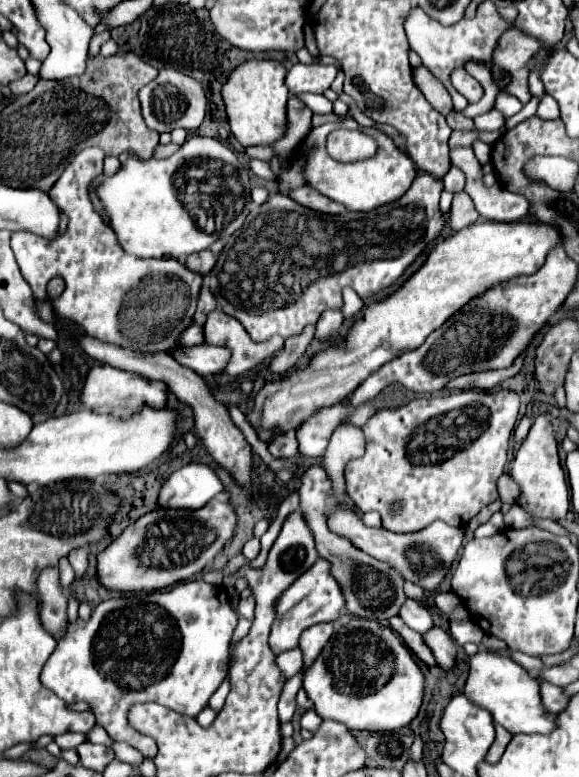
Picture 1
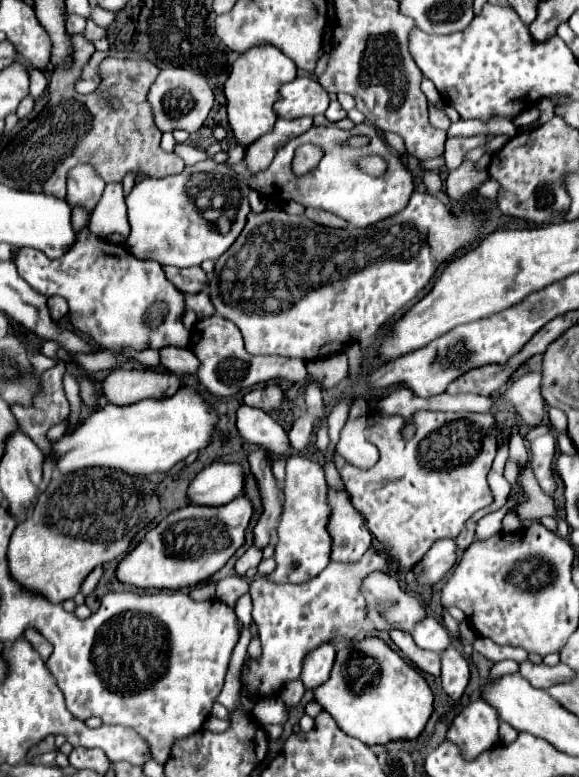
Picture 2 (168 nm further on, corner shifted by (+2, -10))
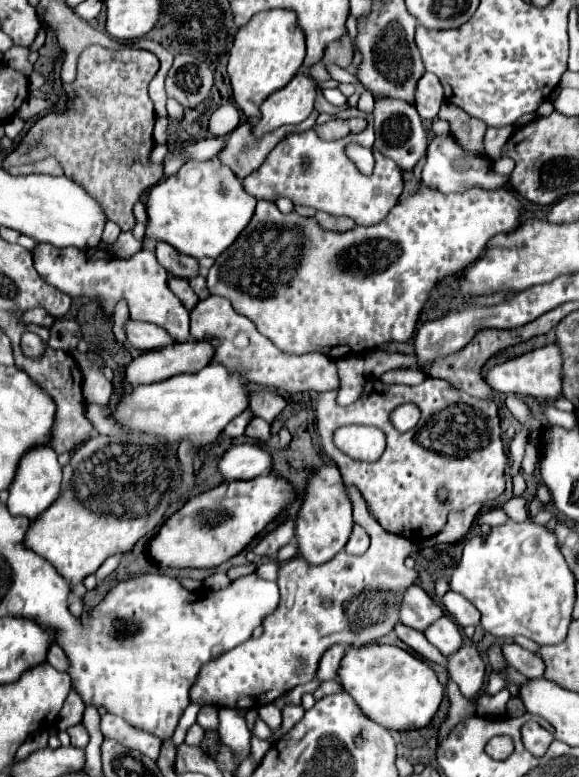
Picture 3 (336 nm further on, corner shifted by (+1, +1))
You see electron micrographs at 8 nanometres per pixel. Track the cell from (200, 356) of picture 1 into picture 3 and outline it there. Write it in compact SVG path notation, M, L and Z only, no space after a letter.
M128 321L128 341L134 349L140 351L152 351L152 349L164 349L168 345L174 345L172 337L158 325L152 323L138 323L138 321Z

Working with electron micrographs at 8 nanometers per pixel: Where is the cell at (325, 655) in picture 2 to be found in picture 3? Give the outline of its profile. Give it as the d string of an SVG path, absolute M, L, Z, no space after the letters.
M332 645L332 647L322 655L322 659L320 659L320 663L318 663L316 679L318 679L318 681L336 679L336 669L338 669L342 657L344 657L344 647L342 647L342 645Z

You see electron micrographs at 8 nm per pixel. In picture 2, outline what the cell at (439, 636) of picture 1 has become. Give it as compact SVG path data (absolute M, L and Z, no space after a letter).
M453 646L447 648L441 654L441 680L443 680L443 690L447 692L447 696L451 696L453 700L459 700L469 684L469 662L463 658L461 652L457 652Z

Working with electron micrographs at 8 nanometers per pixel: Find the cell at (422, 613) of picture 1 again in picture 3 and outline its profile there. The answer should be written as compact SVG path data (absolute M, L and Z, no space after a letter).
M442 615L438 621L434 621L426 631L424 631L426 639L440 649L442 655L450 655L454 653L460 645L462 645L462 635L458 625L448 617Z

